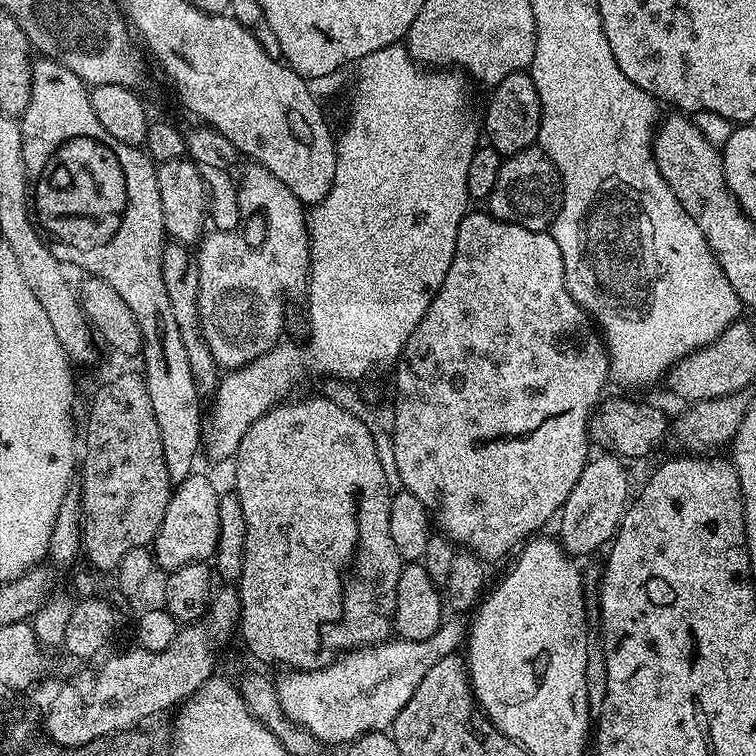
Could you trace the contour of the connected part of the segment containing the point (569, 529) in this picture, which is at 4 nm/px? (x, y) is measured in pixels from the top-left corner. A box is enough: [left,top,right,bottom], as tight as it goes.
[558,454,630,558]

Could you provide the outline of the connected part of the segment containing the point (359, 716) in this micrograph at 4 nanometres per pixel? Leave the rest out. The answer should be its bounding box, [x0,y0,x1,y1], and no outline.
[275,619,469,746]

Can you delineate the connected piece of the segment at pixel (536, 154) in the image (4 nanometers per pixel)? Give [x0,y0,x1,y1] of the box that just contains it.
[486,146,561,232]

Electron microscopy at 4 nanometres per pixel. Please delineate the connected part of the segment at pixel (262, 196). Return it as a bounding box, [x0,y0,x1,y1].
[195,162,310,370]

